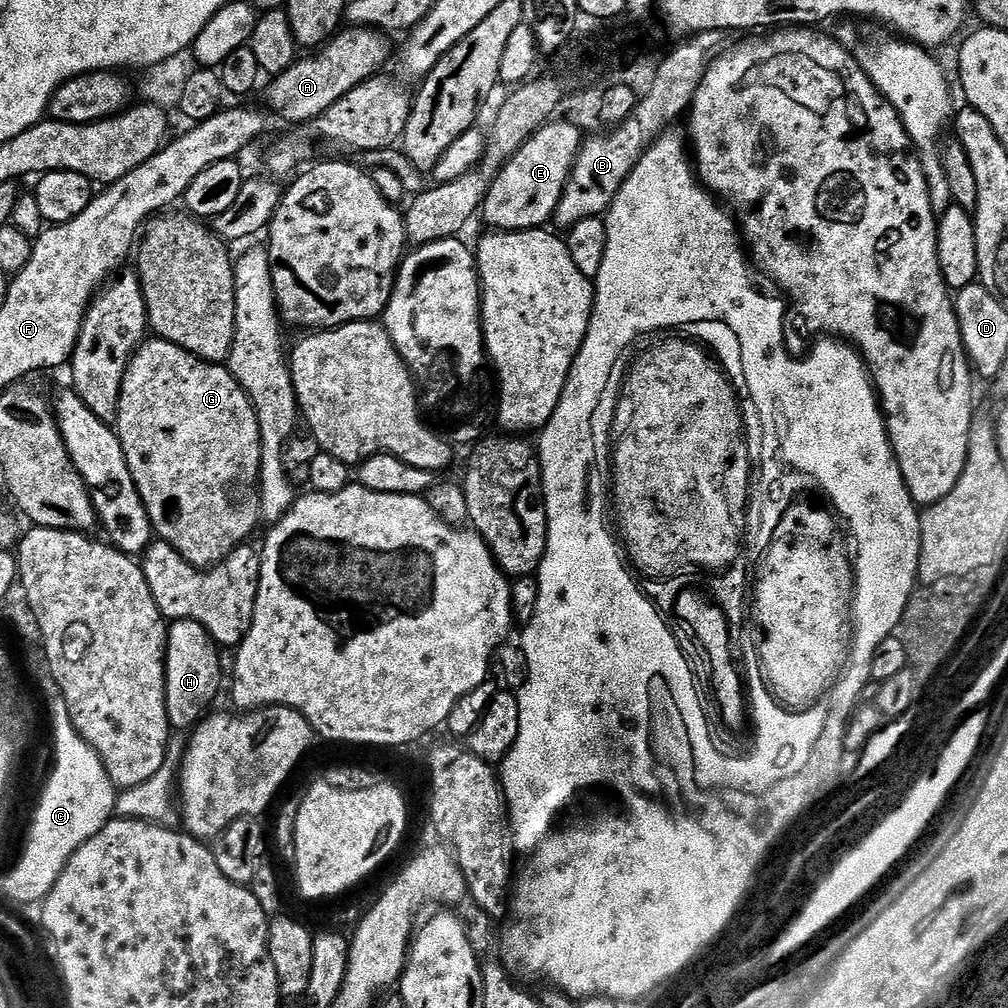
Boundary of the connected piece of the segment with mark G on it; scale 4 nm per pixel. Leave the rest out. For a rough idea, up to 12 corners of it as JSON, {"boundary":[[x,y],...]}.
{"boundary":[[145,339],[114,431],[201,570],[260,520],[260,423],[220,362]]}

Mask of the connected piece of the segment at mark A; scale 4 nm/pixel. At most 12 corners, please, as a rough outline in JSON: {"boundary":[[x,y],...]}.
{"boundary":[[350,26],[271,79],[284,121],[309,123],[392,54]]}

